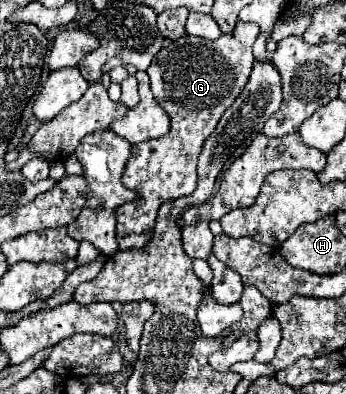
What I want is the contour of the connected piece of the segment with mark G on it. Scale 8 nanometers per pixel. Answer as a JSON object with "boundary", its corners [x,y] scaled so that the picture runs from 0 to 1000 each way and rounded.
{"boundary":[[[691,53],[679,84],[639,89],[621,104],[535,89],[535,94],[512,99],[506,109],[488,109],[483,119],[471,119],[460,129],[460,140],[448,145],[448,160],[436,160],[431,201],[436,201],[442,246],[471,272],[471,282],[488,292],[494,332],[465,353],[413,358],[379,378],[379,398],[373,398],[361,439],[355,439],[355,470],[384,485],[402,485],[408,505],[396,505],[390,515],[361,515],[338,536],[338,612],[344,612],[350,637],[413,632],[442,596],[448,551],[454,551],[465,515],[552,495],[564,485],[564,475],[569,475],[569,398],[581,388],[587,358],[621,332],[639,292],[673,266],[673,256],[697,241],[702,221],[714,216],[725,175],[731,175],[731,155],[737,155],[725,119],[731,119],[743,89],[749,89],[749,69],[737,69],[737,58],[702,58],[702,53]]]}

